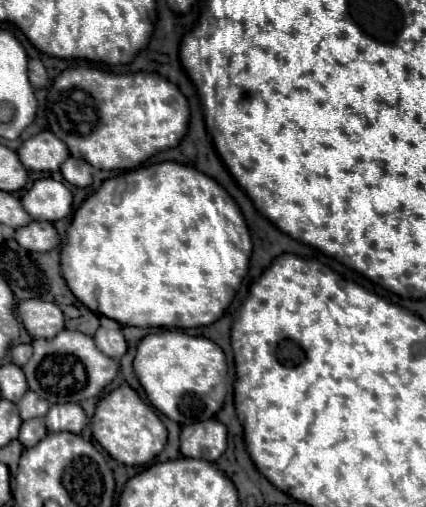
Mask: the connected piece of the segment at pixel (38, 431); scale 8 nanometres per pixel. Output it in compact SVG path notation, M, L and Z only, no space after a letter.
M29 420L29 422L23 422L21 426L21 432L19 432L19 442L25 446L25 448L33 448L39 440L43 440L47 434L45 426L41 424L41 420Z

